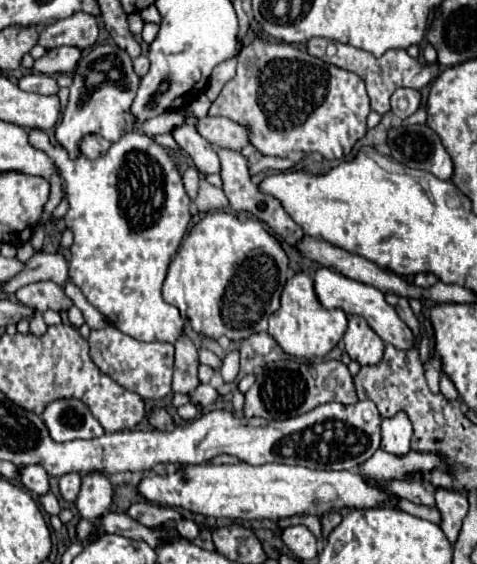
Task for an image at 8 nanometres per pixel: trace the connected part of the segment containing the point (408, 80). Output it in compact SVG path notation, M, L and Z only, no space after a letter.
M313 37L309 43L307 43L307 51L309 55L313 57L319 57L327 63L333 63L341 69L347 69L347 71L353 71L357 73L365 85L367 85L367 93L369 93L369 101L371 101L371 109L377 111L379 115L385 115L391 107L389 107L389 97L395 89L399 87L413 87L413 89L423 89L427 83L431 83L437 73L439 73L439 63L419 63L419 59L413 59L407 55L405 49L389 49L387 53L383 53L381 57L373 57L371 53L363 51L363 49L355 49L351 45L343 45L343 43L335 43L337 47L337 53L333 57L327 55L327 47L329 47L329 39L323 39L323 37Z

